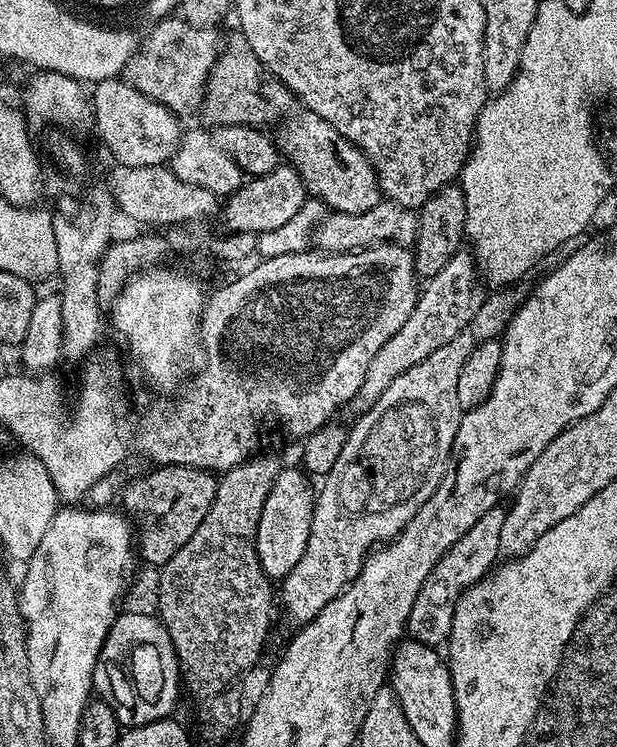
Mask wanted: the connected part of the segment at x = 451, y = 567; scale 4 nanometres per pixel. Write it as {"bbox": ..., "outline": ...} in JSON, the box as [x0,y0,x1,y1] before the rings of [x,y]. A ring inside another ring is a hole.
{"bbox":[407,506,505,646],"outline":[[[497,506],[486,510],[442,558],[426,574],[426,582],[422,582],[422,590],[418,590],[418,598],[414,598],[414,606],[410,606],[410,618],[408,619],[407,635],[413,640],[433,646],[444,646],[448,643],[450,626],[454,624],[454,610],[456,603],[462,598],[462,594],[470,586],[483,580],[497,567],[501,557],[500,543],[502,542],[502,524],[504,522],[505,509]]]}

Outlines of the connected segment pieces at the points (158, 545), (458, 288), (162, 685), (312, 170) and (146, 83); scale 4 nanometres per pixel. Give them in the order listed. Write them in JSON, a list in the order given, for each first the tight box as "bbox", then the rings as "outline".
[{"bbox":[122,464,217,566],"outline":[[[165,464],[152,471],[156,472],[148,472],[125,486],[122,508],[138,529],[139,559],[143,563],[145,560],[148,564],[163,566],[190,542],[194,530],[202,526],[210,502],[214,502],[217,477],[205,468],[177,464]]]},{"bbox":[355,250,486,410],"outline":[[[459,250],[454,253],[446,266],[423,285],[422,291],[416,297],[416,305],[410,318],[406,318],[406,326],[402,326],[398,334],[390,337],[386,346],[378,350],[378,354],[374,354],[374,362],[370,362],[370,370],[366,370],[366,378],[356,395],[355,407],[363,410],[378,402],[378,398],[382,398],[385,393],[386,386],[390,386],[390,382],[394,382],[398,374],[410,370],[410,366],[434,354],[438,346],[446,346],[450,338],[458,338],[461,330],[470,326],[474,314],[478,314],[484,304],[486,291],[484,292],[483,287],[485,288],[482,276],[471,251]]]},{"bbox":[92,611,182,729],"outline":[[[121,611],[114,626],[110,626],[110,634],[106,634],[106,642],[102,646],[94,670],[92,687],[95,695],[112,707],[118,722],[125,729],[137,728],[155,720],[171,717],[175,713],[172,711],[176,708],[176,699],[180,696],[180,676],[182,680],[180,659],[172,649],[172,639],[168,629],[155,615],[152,616],[147,616],[144,612]]]},{"bbox":[279,110,382,214],"outline":[[[307,110],[297,111],[279,125],[281,157],[301,176],[309,197],[318,199],[332,212],[362,214],[382,202],[380,183],[361,148],[355,148],[326,118]]]},{"bbox":[122,18,222,118],"outline":[[[179,18],[157,20],[151,27],[148,37],[137,43],[135,54],[126,62],[122,79],[138,94],[166,106],[177,118],[199,113],[208,75],[222,47],[217,29],[190,26],[190,22]]]}]

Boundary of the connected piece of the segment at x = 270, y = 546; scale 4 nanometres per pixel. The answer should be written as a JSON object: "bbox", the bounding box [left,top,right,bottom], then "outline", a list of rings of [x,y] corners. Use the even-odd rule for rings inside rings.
{"bbox":[258,467,317,582],"outline":[[[281,467],[278,478],[274,478],[274,486],[266,498],[266,506],[262,506],[262,518],[258,518],[258,562],[262,562],[262,570],[273,582],[283,581],[284,577],[290,574],[290,570],[298,566],[302,554],[306,554],[306,542],[310,542],[310,522],[317,493],[314,491],[314,484],[312,488],[313,481],[297,468]]]}

